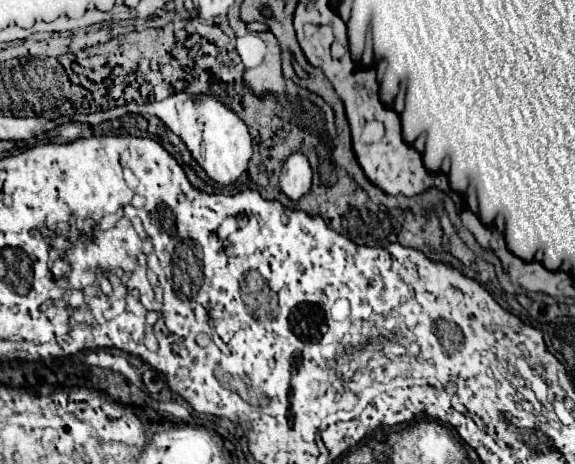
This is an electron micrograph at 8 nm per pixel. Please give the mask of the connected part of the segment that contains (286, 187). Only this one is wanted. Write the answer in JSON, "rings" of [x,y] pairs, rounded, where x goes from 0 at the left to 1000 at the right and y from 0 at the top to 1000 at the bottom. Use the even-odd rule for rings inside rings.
{"rings":[[[508,330],[508,338],[497,343],[490,373],[487,373],[487,407],[504,429],[522,429],[536,416],[543,394],[543,364],[529,330]]]}

